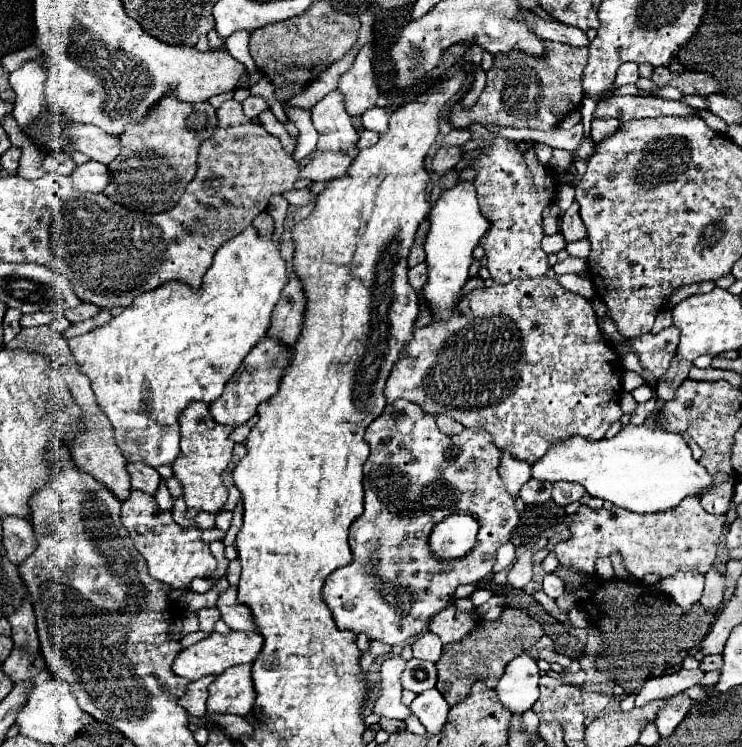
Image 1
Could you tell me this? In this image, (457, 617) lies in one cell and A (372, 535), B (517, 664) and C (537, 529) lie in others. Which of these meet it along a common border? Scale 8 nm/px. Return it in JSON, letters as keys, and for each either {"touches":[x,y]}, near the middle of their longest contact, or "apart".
{"A":{"touches":[436,613]},"B":"apart","C":"apart"}

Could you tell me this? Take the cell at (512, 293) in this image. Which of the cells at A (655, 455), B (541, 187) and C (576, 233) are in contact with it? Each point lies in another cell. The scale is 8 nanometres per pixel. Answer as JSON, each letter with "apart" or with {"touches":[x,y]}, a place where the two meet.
{"A":{"touches":[566,439]},"B":{"touches":[518,278]},"C":"apart"}

